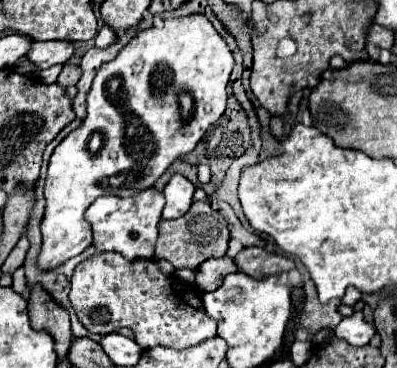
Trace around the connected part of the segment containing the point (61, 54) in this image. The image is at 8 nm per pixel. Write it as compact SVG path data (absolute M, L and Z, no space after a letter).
M52 40L52 42L32 42L30 52L26 54L30 62L34 62L38 68L50 68L54 64L64 64L72 56L72 44L64 44L64 40Z

